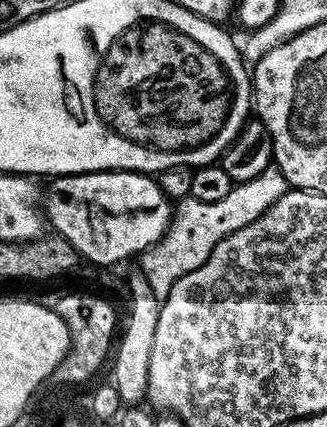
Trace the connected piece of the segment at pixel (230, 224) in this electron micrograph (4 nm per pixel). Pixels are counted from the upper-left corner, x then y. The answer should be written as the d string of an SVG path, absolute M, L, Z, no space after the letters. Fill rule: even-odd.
M272 163L260 175L256 175L256 179L234 183L228 195L216 203L200 202L191 196L177 202L164 236L140 257L140 271L148 279L148 287L152 287L152 295L156 295L159 303L165 301L181 277L188 275L188 271L196 271L196 267L200 267L200 263L204 263L208 255L212 255L220 239L260 219L260 215L264 215L264 211L268 211L268 207L272 207L272 203L276 203L276 199L280 199L287 188L284 175Z

